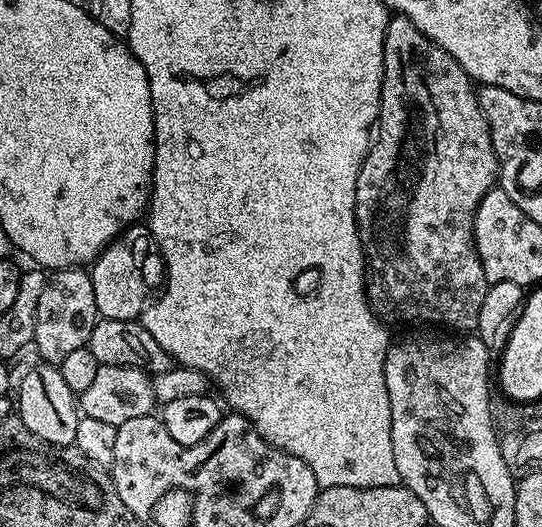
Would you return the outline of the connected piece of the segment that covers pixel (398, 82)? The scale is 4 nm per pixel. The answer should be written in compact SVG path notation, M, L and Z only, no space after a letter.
M401 16L391 17L384 36L384 76L382 77L382 99L378 109L376 137L371 141L370 150L366 153L364 164L360 168L360 176L356 180L356 208L354 219L358 221L358 235L362 238L362 246L366 250L369 266L366 296L370 307L374 309L381 321L393 322L443 322L451 326L454 332L474 332L480 320L480 304L484 304L486 287L484 268L480 264L480 256L474 247L474 217L476 208L480 208L480 200L490 190L495 189L498 181L498 157L492 148L492 136L488 128L488 120L478 103L478 91L475 83L464 72L461 64L440 44L436 44L412 20Z

